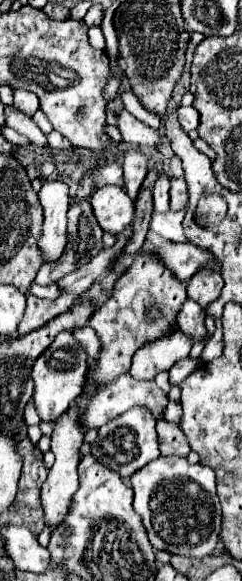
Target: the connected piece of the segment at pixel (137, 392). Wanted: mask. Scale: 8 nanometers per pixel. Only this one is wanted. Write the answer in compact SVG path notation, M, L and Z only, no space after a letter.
M130 373L118 377L114 383L106 385L106 389L100 389L90 401L82 403L82 423L86 425L86 429L94 429L94 427L102 427L106 421L118 417L120 413L124 413L126 409L130 409L130 405L146 405L148 409L152 409L154 417L158 417L160 413L164 413L168 421L179 424L182 416L181 403L169 401L164 393L160 393L160 389L156 387L154 381L138 381L134 379Z

